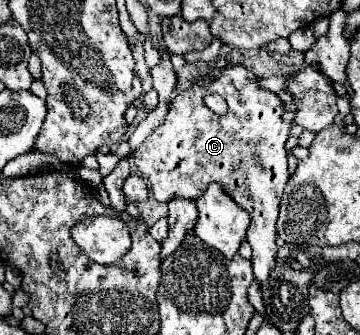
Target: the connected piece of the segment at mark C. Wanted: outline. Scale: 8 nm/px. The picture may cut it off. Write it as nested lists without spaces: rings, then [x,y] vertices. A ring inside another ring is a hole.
[[[228,65],[208,87],[192,85],[176,95],[168,105],[162,125],[158,125],[134,151],[134,163],[140,175],[148,179],[154,197],[162,203],[172,195],[198,199],[212,181],[218,181],[230,191],[232,199],[252,215],[246,241],[252,245],[254,281],[258,285],[266,283],[270,271],[274,271],[274,255],[278,251],[278,205],[290,177],[286,163],[288,153],[284,149],[290,125],[282,121],[284,111],[278,95],[260,89],[256,77],[248,69]],[[208,93],[224,97],[228,103],[224,115],[216,115],[204,105],[204,95]]]

